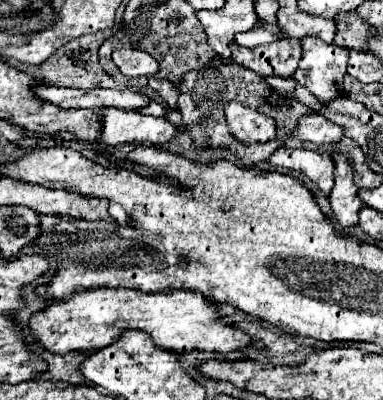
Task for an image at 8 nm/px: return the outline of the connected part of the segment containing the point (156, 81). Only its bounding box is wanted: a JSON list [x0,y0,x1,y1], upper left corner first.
[148,78,180,110]

